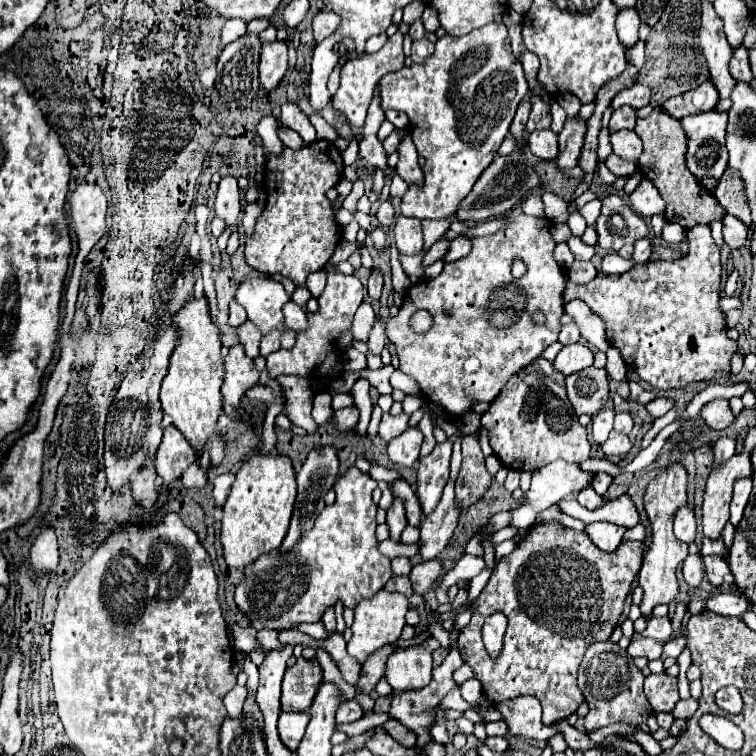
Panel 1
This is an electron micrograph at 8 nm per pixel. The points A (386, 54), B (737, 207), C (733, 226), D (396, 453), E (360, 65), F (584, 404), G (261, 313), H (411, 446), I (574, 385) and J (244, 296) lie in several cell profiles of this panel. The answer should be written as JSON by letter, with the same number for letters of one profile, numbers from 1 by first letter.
{"A":1,"B":2,"C":3,"D":4,"E":1,"F":5,"G":6,"H":4,"I":5,"J":6}

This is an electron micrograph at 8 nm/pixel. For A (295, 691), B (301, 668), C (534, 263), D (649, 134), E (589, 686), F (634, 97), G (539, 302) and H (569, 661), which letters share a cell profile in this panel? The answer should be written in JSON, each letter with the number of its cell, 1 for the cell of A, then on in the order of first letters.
{"A":1,"B":1,"C":2,"D":3,"E":4,"F":5,"G":2,"H":6}

